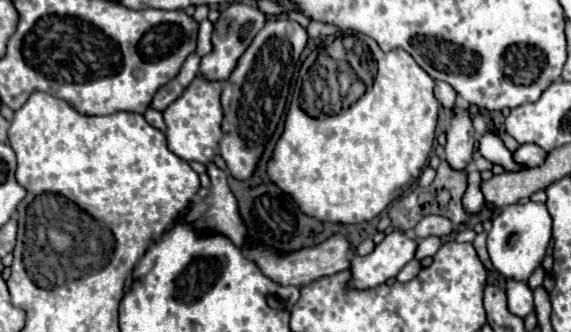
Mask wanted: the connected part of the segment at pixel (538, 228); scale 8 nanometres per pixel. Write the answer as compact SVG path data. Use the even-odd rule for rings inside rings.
M528 202L528 204L510 204L500 210L492 220L492 230L488 232L488 252L494 268L504 278L528 280L536 266L542 262L548 242L552 238L552 220L548 216L546 204Z

